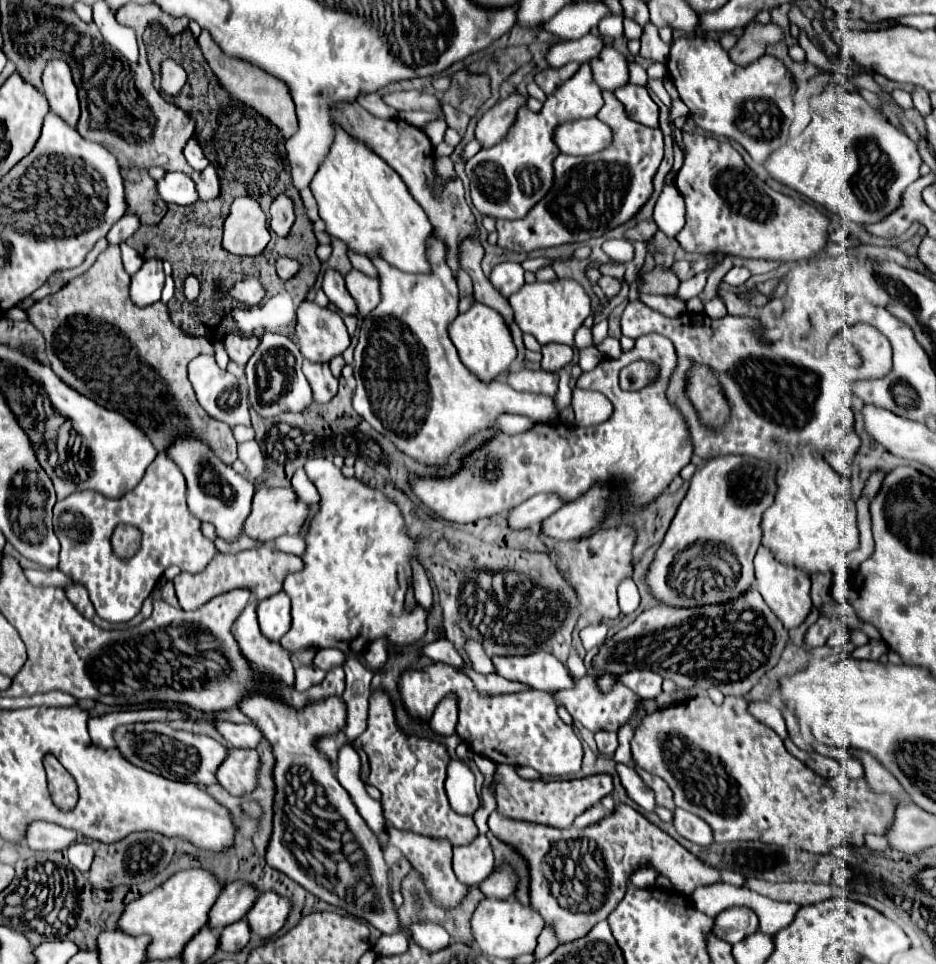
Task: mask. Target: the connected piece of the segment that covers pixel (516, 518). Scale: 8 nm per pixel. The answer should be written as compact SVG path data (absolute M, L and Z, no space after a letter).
M537 494L529 498L527 502L519 504L517 508L509 510L505 514L505 522L511 530L525 530L531 526L537 526L543 518L553 514L563 506L563 500L559 500L553 494Z

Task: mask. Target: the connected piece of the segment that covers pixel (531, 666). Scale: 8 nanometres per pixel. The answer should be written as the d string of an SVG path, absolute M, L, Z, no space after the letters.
M544 650L515 658L499 656L491 658L491 662L503 678L525 682L537 690L555 692L577 686L577 680L569 674L569 668L563 662L559 662L553 654Z

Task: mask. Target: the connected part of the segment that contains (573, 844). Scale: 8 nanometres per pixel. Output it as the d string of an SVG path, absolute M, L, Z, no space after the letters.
M617 804L615 810L605 816L603 820L587 826L587 828L551 828L551 826L539 826L539 824L531 824L531 822L519 822L519 820L509 820L503 818L497 810L491 812L489 820L489 830L505 844L513 846L527 862L529 866L529 900L531 906L543 916L545 924L553 930L553 934L557 936L559 944L563 942L573 942L579 940L583 936L587 936L591 932L591 928L601 922L607 920L607 916L611 914L611 910L615 910L617 902L623 900L623 894L627 890L627 882L631 878L631 874L639 868L653 866L659 874L667 876L675 890L695 890L699 886L711 886L717 882L727 882L733 886L745 886L747 880L741 874L735 872L721 872L717 868L711 868L707 864L703 864L697 856L693 856L691 852L687 852L677 840L673 840L669 834L665 834L663 830L659 830L659 826L651 824L643 814L639 814L637 810L633 810L627 804Z

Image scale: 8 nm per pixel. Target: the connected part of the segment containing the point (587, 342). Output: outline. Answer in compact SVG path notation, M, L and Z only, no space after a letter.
M581 326L575 334L575 346L577 348L587 348L587 346L593 346L593 340L591 340L591 330L587 326Z

